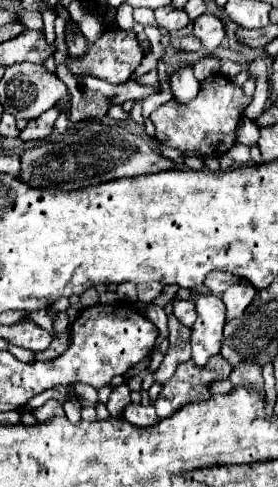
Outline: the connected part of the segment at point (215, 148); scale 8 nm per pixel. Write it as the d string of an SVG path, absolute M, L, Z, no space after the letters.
M213 73L201 81L199 95L189 103L181 105L177 99L161 105L151 113L151 121L155 123L155 137L165 145L185 151L195 151L199 155L223 155L235 143L235 131L245 107L251 103L251 97L243 93L243 87L235 85L229 77L221 73Z

